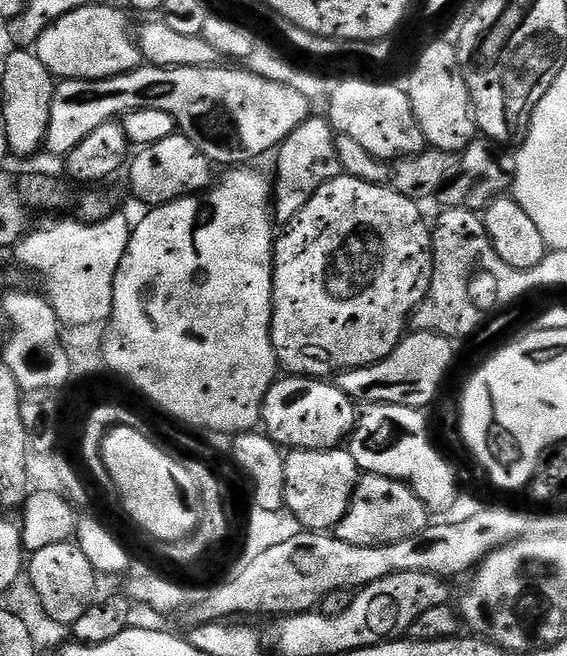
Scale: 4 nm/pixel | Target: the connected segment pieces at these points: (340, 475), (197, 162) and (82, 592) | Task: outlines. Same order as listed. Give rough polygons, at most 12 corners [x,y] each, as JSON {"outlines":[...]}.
{"outlines":[[[347,447],[284,457],[284,508],[333,529],[358,481]],[[177,134],[145,144],[127,165],[144,206],[199,194],[208,156]],[[75,542],[31,553],[26,580],[44,612],[71,626],[97,599]]]}

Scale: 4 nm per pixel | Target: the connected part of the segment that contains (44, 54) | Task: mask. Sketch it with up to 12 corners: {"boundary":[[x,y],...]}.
{"boundary":[[90,2],[34,51],[53,77],[105,80],[141,67],[128,16]]}

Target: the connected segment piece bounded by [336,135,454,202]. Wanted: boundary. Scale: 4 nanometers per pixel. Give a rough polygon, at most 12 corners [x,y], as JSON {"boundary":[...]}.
{"boundary":[[337,135],[341,169],[423,201],[454,172],[451,152],[380,160]]}

